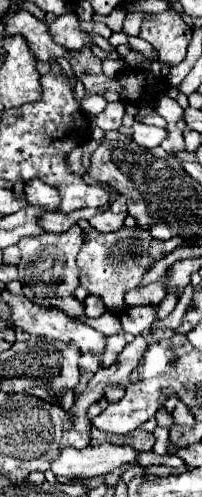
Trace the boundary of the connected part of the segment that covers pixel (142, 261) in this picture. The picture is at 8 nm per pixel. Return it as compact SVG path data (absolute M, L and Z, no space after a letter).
M79 220L77 222L87 234L89 234L89 242L83 244L79 256L77 256L77 266L81 270L81 286L85 286L89 290L89 294L99 294L105 302L105 306L115 312L121 314L123 312L123 294L125 290L137 288L143 274L147 272L147 268L163 258L165 254L173 252L177 246L183 244L183 240L179 236L169 238L169 240L157 240L153 236L149 236L149 232L141 230L141 228L119 228L117 232L111 234L97 234L93 232L93 228L89 228L87 220Z

